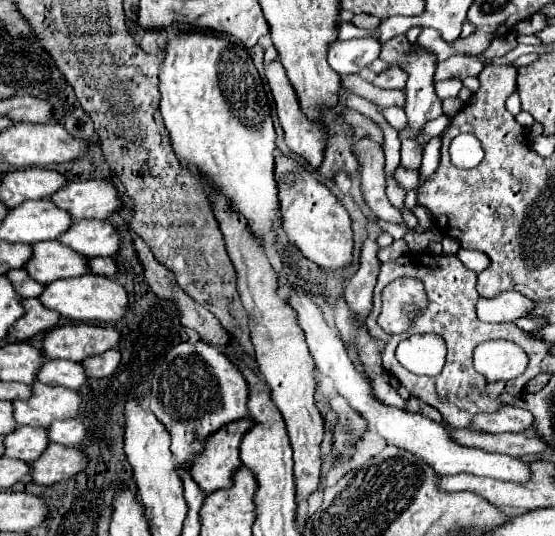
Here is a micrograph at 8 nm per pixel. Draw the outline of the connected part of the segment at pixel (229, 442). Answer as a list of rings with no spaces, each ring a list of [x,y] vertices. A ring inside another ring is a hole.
[[[249,417],[239,419],[209,437],[209,443],[205,443],[205,455],[193,463],[193,479],[201,483],[205,493],[233,485],[233,475],[243,465],[239,459],[239,443],[253,425],[255,421]]]

